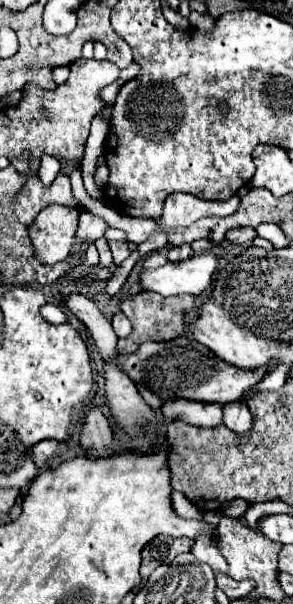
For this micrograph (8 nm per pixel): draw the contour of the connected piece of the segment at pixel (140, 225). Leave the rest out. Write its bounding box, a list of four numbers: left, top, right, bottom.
[70,169,160,243]

